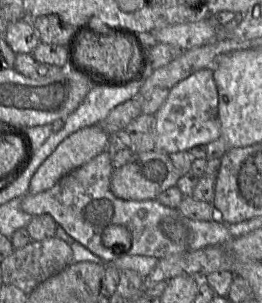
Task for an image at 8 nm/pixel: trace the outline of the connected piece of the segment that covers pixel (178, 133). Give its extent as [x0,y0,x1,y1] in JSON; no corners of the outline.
[155,69,220,154]

